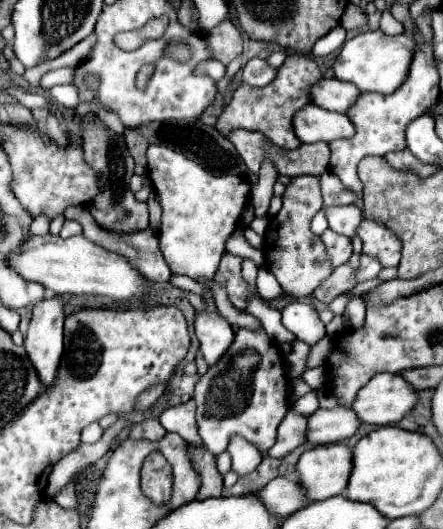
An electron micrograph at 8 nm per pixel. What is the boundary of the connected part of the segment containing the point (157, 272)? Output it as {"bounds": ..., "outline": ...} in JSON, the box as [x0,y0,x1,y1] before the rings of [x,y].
{"bounds":[64,207,170,281],"outline":[[[68,207],[68,211],[64,211],[64,217],[70,219],[70,221],[78,221],[84,229],[84,237],[90,239],[92,243],[112,251],[112,253],[118,253],[122,257],[128,259],[128,263],[138,269],[144,277],[152,279],[152,281],[170,281],[170,269],[168,265],[164,263],[164,257],[160,255],[160,247],[158,247],[158,237],[152,229],[144,229],[144,231],[132,231],[132,233],[114,233],[114,231],[108,231],[104,227],[100,227],[94,217],[90,215],[88,207]]]}

